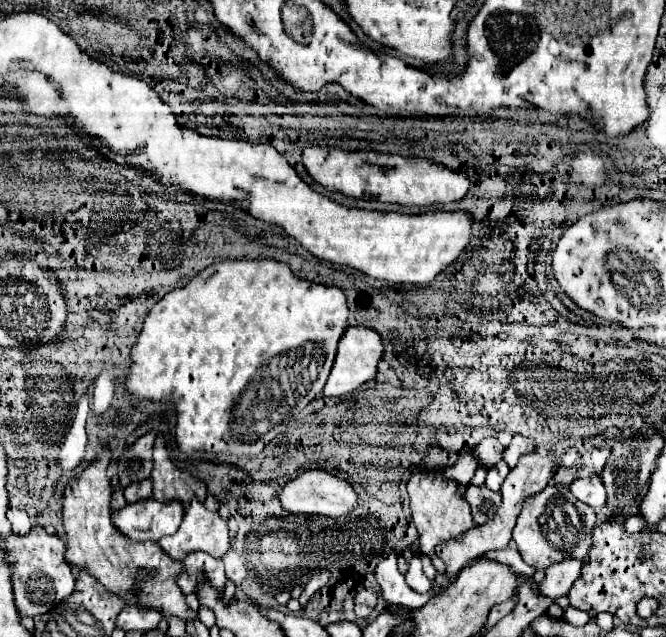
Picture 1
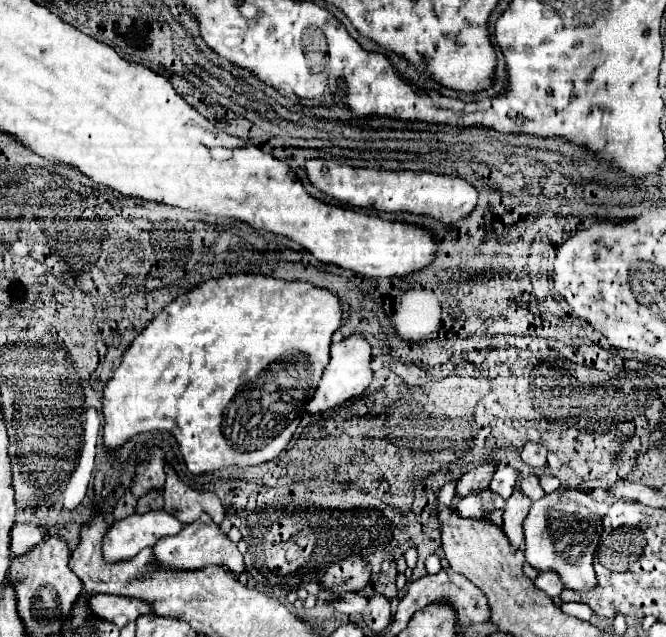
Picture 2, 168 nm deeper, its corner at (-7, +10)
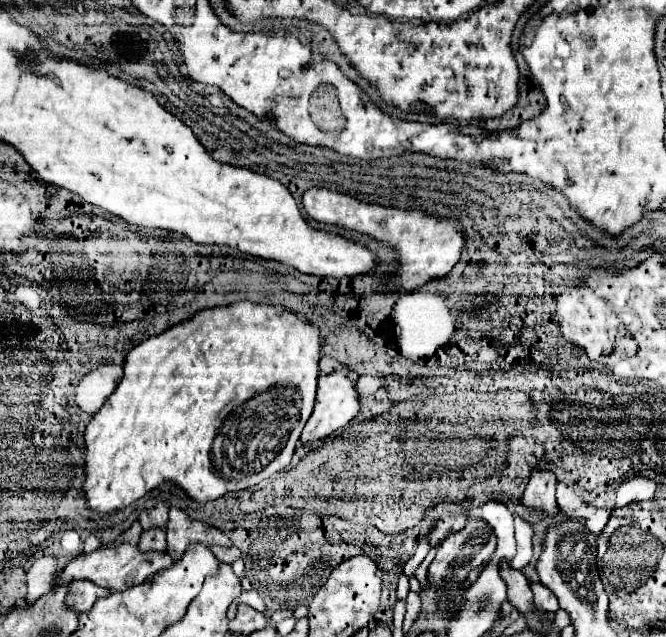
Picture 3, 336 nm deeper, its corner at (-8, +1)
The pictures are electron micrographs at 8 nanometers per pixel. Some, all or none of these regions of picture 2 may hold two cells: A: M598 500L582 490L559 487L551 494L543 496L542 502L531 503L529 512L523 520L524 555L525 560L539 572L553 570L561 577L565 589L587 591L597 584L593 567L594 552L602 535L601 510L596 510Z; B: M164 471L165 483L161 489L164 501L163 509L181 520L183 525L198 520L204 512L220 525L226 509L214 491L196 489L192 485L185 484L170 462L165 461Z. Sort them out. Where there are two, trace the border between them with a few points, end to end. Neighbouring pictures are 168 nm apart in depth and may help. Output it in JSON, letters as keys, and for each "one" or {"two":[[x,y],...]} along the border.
{"A":"one","B":"one"}

